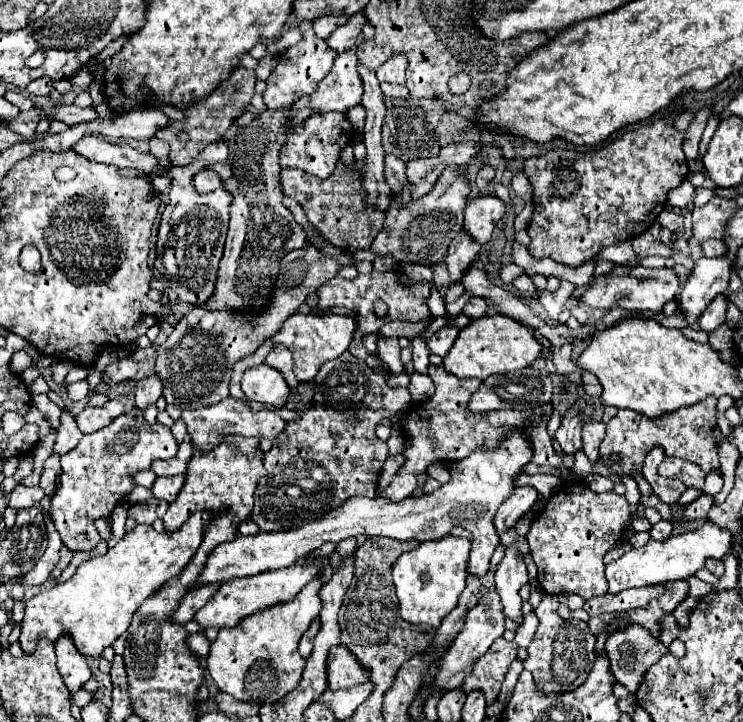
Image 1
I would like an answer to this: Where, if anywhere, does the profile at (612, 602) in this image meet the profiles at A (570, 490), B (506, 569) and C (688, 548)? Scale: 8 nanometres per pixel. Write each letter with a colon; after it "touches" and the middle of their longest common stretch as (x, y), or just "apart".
A: touches (597, 595)
B: apart
C: touches (636, 587)

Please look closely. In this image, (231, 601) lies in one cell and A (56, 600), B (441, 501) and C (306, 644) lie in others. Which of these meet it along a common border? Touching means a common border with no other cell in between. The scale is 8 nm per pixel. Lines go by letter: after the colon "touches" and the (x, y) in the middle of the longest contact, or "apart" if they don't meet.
A: apart
B: touches (259, 573)
C: apart

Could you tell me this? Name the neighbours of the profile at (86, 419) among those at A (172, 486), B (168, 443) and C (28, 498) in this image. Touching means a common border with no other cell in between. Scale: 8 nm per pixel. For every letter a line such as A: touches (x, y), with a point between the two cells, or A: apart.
A: apart
B: touches (105, 425)
C: apart

